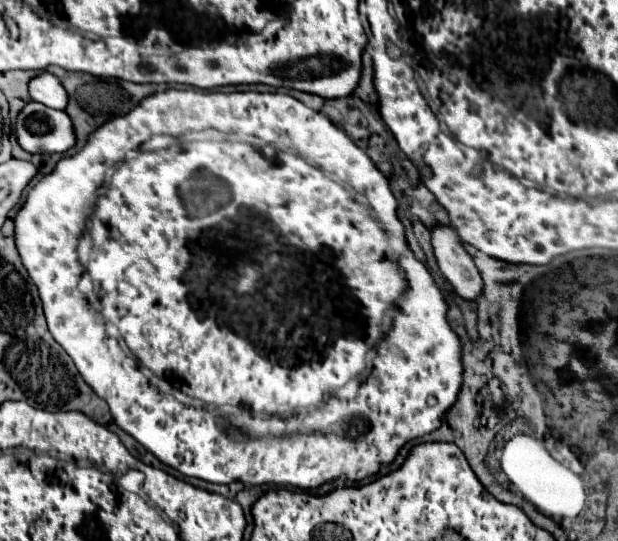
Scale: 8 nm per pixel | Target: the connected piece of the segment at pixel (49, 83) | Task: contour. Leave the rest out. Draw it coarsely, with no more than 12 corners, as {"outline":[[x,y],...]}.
{"outline":[[50,73],[28,83],[32,101],[52,109],[66,107],[66,91]]}

